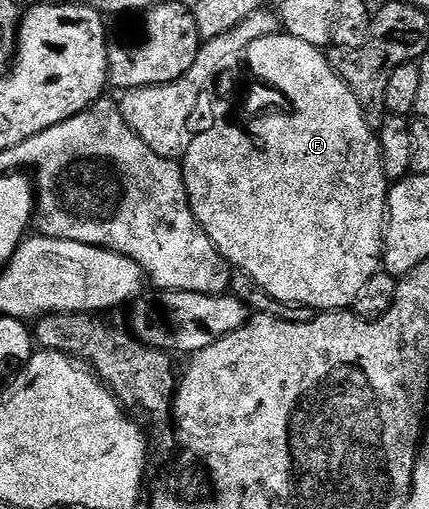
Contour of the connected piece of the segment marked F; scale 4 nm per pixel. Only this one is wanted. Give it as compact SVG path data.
M280 32L273 36L265 36L261 40L253 40L245 55L245 66L248 71L259 70L267 82L275 82L275 86L287 90L287 95L299 106L299 114L293 120L268 120L255 122L247 134L243 130L218 130L215 125L207 128L204 134L195 134L187 145L187 153L181 159L183 179L187 195L191 201L191 211L197 216L201 228L213 240L213 244L221 252L221 256L231 263L236 271L247 274L269 296L289 303L290 306L305 306L312 312L334 312L354 307L359 293L369 284L369 280L380 273L383 260L383 236L387 229L387 191L389 183L383 171L383 161L379 151L379 139L376 131L365 124L365 114L361 112L361 104L357 104L357 96L341 80L341 76L329 64L326 53L313 44L305 44L305 40L297 40L297 36Z

